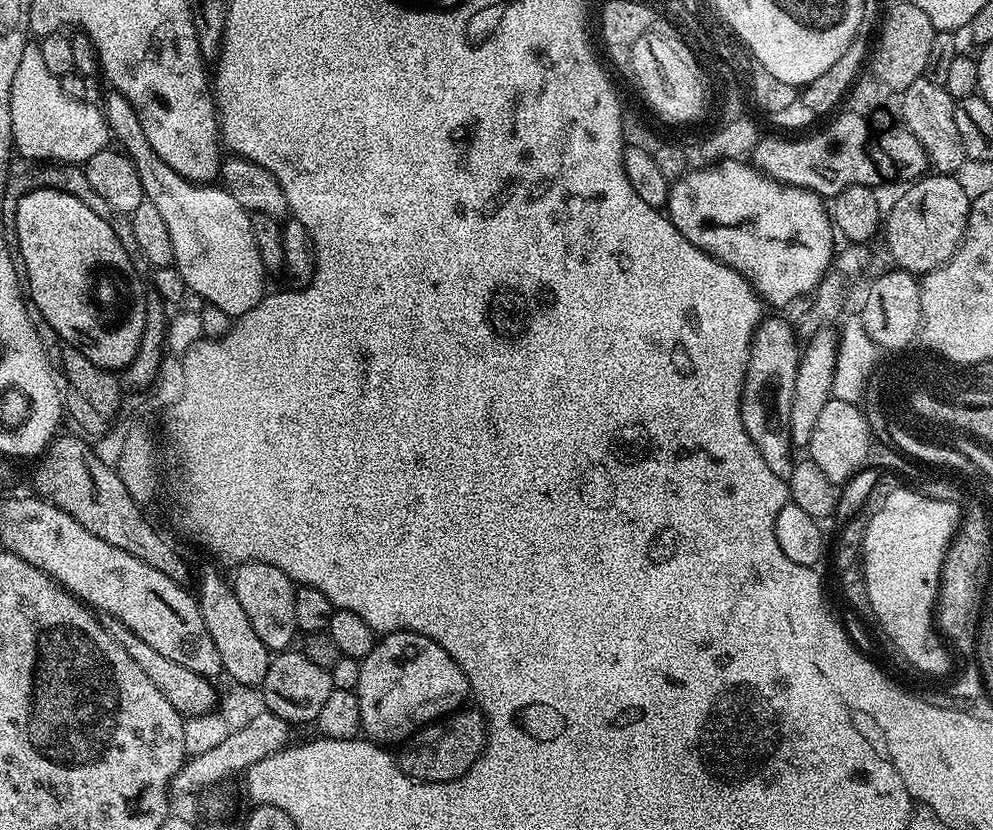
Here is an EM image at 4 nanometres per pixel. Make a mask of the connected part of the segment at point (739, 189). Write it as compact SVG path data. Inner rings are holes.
M743 159L721 160L711 166L693 168L686 171L680 179L671 181L668 189L666 215L672 221L672 225L686 239L694 242L694 246L698 246L715 260L720 260L726 266L741 272L752 283L753 288L756 289L756 295L768 306L773 304L774 307L780 308L783 304L794 303L799 296L806 295L805 297L807 297L809 294L815 293L834 264L834 247L832 248L834 225L830 219L830 212L826 207L825 201L817 196L815 192L805 188L792 188L789 184L779 184L777 180L772 180L765 176L764 173L759 172L758 169L752 167L751 163L745 162Z

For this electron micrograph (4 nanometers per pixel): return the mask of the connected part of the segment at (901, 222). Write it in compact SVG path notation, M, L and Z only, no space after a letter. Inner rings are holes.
M925 174L915 182L909 183L912 184L908 189L905 190L904 193L901 194L900 197L897 198L896 201L892 204L892 209L887 209L886 219L882 224L882 237L884 236L884 240L888 243L888 252L892 255L892 260L897 269L910 272L913 274L923 274L926 272L933 272L935 268L941 268L947 260L951 258L955 252L960 249L960 243L964 241L964 232L968 229L968 209L970 207L970 192L967 192L966 189L963 188L962 185L956 181L957 177L952 174Z

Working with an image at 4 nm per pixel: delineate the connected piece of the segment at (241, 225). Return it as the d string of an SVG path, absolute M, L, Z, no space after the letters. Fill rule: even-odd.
M116 89L108 91L102 111L107 122L109 133L115 143L131 158L141 179L144 197L152 202L161 212L170 233L170 242L174 247L173 265L182 274L185 287L192 293L198 294L207 304L218 306L220 310L239 318L253 309L266 294L267 268L264 267L258 246L254 242L251 215L239 206L233 196L222 186L212 184L197 184L172 170L155 153L154 148L147 141L146 132L134 114L134 108L129 100Z

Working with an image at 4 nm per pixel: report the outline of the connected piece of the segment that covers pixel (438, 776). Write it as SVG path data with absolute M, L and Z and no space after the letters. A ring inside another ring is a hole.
M457 710L441 719L434 720L430 724L417 728L413 736L408 737L399 745L398 751L400 756L395 757L396 765L404 771L405 777L409 780L422 780L425 784L445 784L448 780L458 780L461 776L465 776L470 770L470 766L474 766L474 762L484 751L484 744L488 741L488 733L486 731L486 721L484 713L479 710L473 712L464 712L465 710Z

